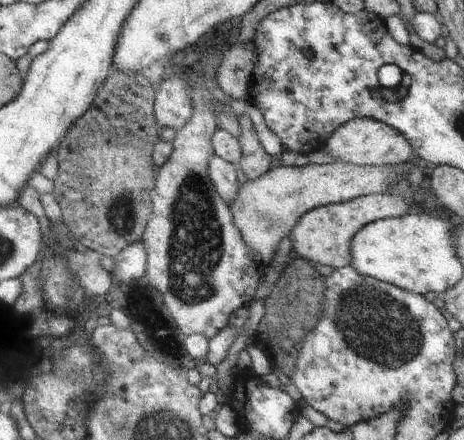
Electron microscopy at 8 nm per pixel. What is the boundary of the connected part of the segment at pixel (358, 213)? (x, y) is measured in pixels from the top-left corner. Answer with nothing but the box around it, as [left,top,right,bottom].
[291,194,412,270]

